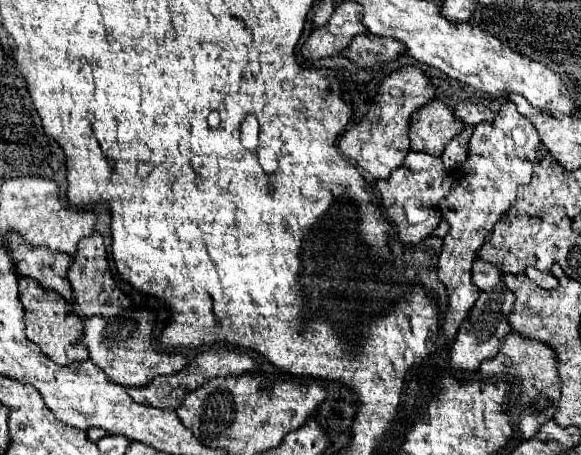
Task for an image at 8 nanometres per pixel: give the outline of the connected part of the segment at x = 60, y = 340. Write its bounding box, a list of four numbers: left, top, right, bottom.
[18,276,88,366]

